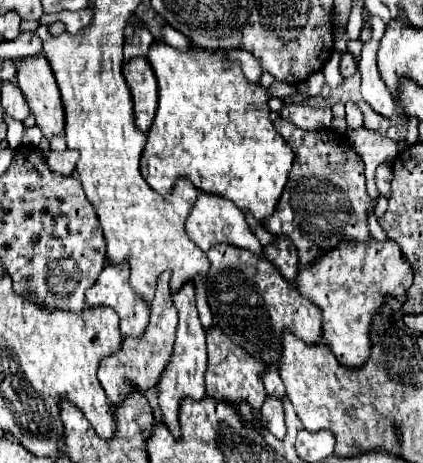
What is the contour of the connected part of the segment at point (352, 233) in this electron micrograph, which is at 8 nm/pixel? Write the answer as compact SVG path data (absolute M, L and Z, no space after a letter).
M278 118L274 126L288 140L295 158L278 208L264 220L264 228L274 236L290 238L304 266L310 266L322 252L334 250L344 240L370 240L368 214L374 212L376 202L366 194L364 162L350 148L348 138L332 130L306 132L284 118Z

